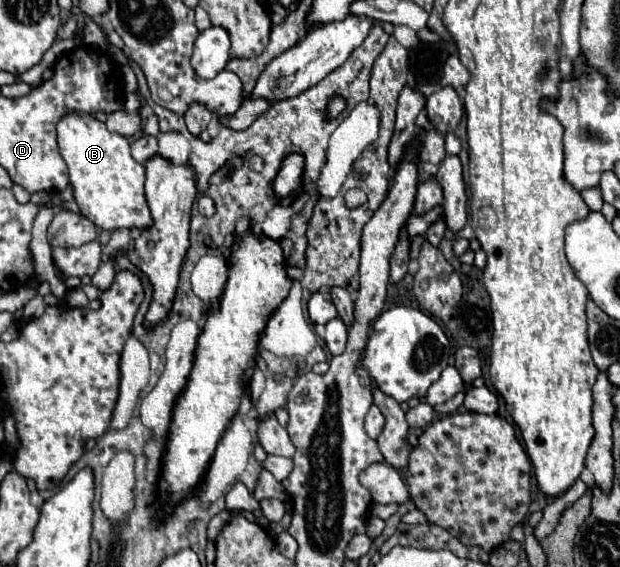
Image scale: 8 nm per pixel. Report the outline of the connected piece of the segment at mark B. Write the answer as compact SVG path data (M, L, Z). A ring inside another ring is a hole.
M66 113L56 123L58 149L68 165L70 185L80 213L100 229L148 229L152 215L144 197L144 165L132 159L126 137L110 133L90 113Z

